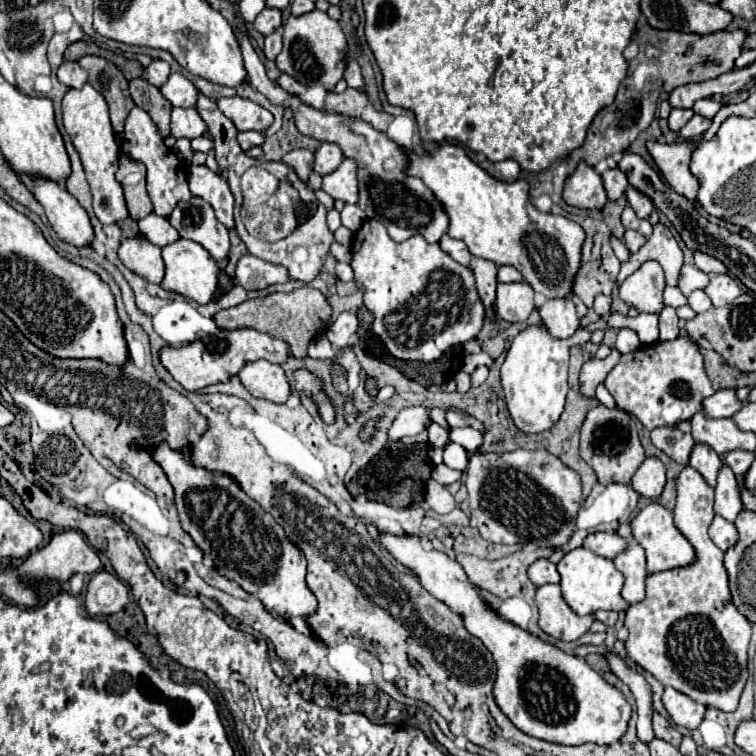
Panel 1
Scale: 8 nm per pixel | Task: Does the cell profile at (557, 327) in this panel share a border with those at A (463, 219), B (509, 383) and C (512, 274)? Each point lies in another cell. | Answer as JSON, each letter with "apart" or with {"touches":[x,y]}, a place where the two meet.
{"A":{"touches":[560,298]},"B":{"touches":[556,337]},"C":"apart"}

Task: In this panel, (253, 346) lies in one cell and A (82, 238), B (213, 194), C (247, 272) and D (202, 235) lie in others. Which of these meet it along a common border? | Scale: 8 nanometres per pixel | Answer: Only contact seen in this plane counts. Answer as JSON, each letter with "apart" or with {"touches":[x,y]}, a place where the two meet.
{"A":"apart","B":"apart","C":"apart","D":"apart"}

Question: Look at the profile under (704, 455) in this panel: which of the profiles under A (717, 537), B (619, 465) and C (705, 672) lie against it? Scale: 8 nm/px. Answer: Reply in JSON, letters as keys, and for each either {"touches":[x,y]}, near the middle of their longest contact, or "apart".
{"A":"apart","B":"apart","C":{"touches":[701,476]}}

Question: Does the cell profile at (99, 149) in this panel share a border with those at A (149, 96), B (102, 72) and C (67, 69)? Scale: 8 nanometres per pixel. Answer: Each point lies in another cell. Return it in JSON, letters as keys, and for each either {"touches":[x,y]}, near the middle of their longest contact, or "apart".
{"A":"apart","B":{"touches":[107,105]},"C":{"touches":[78,87]}}

